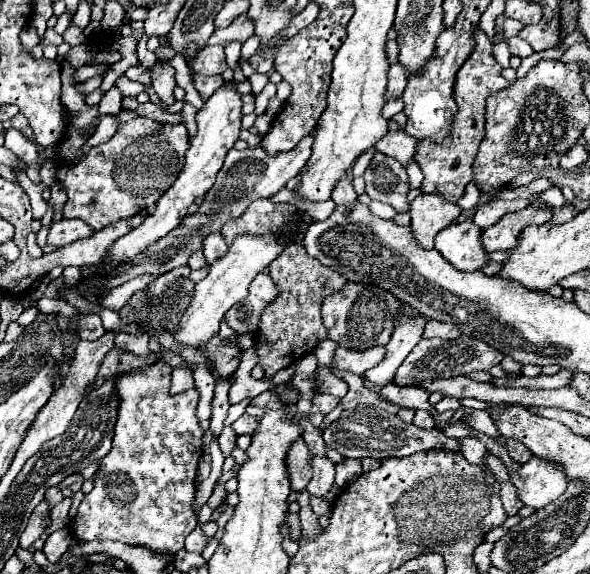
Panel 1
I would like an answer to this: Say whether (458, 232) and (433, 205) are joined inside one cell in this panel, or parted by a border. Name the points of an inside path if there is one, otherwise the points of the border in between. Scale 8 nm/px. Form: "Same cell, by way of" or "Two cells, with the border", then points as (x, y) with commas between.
Two cells, with the border (434, 248), (435, 237), (437, 236), (437, 233), (439, 233), (439, 231), (442, 231), (446, 226), (452, 225), (454, 222), (456, 222)

